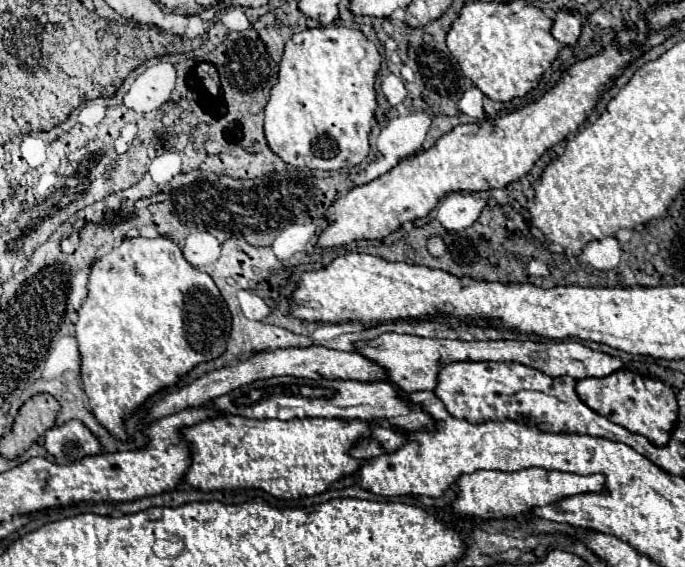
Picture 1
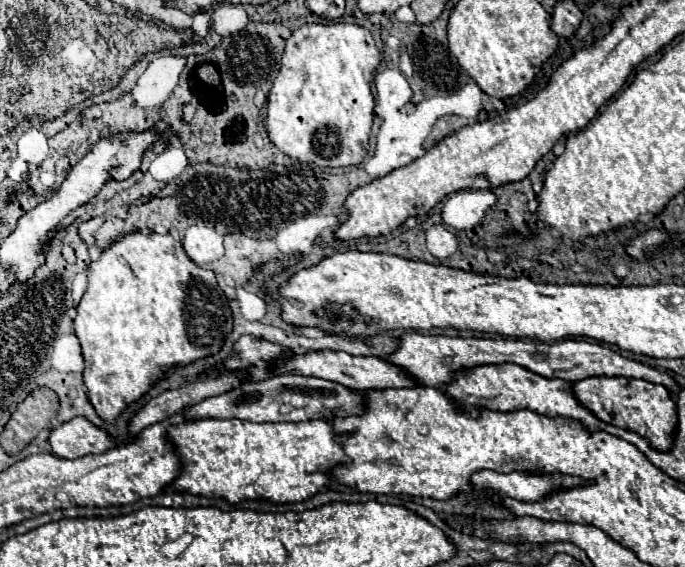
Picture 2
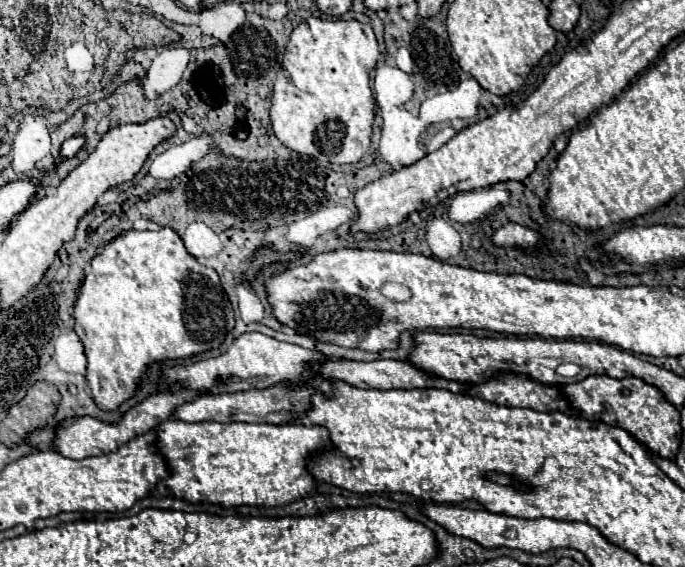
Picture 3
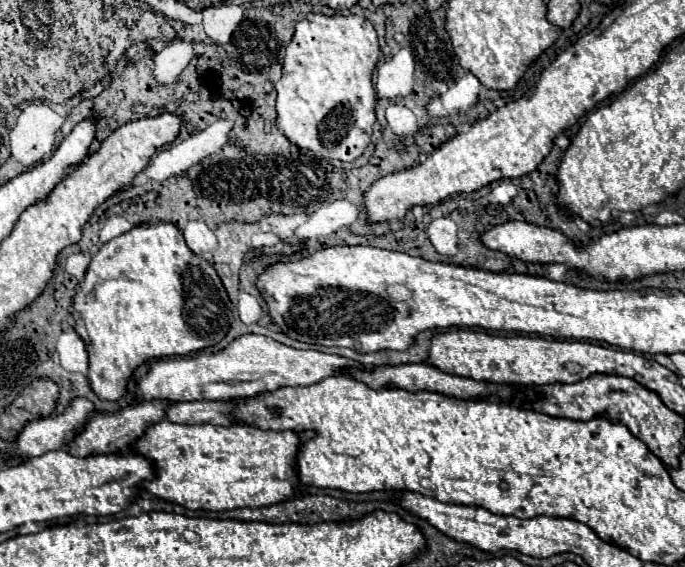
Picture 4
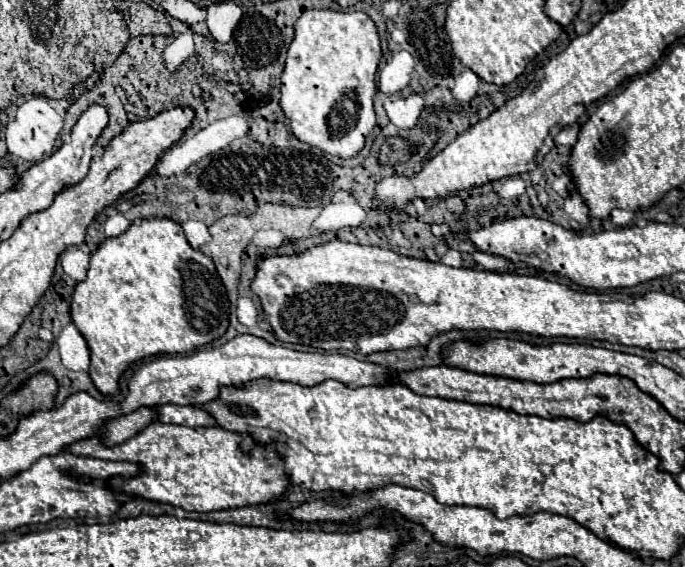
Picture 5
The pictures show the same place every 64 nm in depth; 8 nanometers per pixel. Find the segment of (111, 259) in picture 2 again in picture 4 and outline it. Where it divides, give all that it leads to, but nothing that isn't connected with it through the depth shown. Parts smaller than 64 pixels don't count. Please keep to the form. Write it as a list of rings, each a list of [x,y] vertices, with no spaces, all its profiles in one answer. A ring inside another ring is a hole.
[[[170,222],[134,226],[126,234],[106,242],[90,260],[84,280],[74,296],[74,328],[86,342],[90,356],[88,380],[102,400],[118,400],[126,392],[132,370],[150,358],[184,356],[220,342],[232,324],[230,298],[214,270],[214,266],[194,254],[178,230]]]

